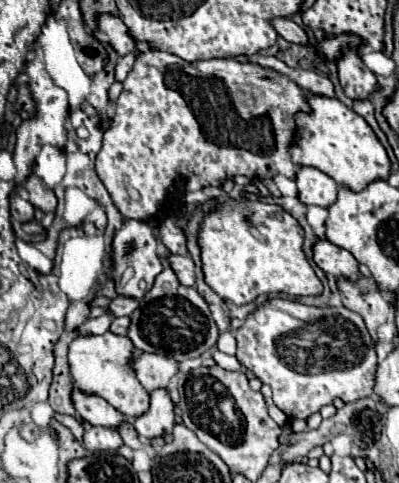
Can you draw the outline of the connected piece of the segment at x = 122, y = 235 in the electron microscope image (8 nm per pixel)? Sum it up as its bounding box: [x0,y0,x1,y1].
[112,220,164,298]

